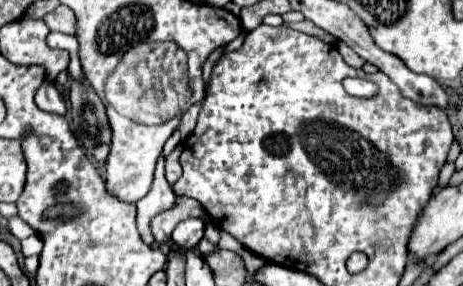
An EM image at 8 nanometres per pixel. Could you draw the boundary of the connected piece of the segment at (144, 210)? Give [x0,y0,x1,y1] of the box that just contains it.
[137,155,177,245]

